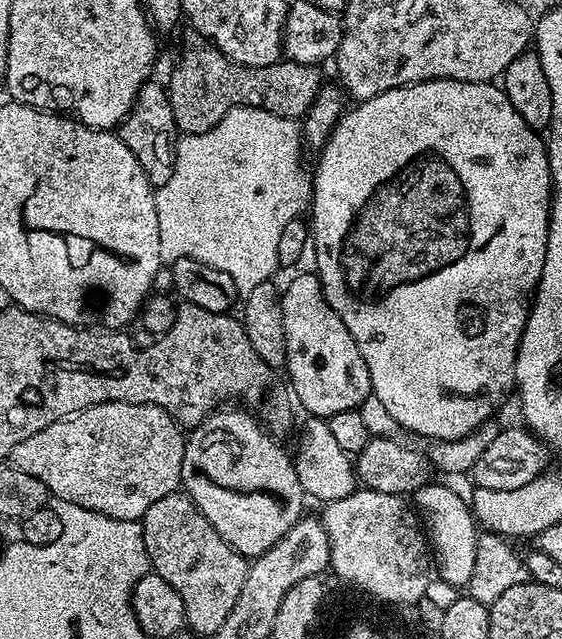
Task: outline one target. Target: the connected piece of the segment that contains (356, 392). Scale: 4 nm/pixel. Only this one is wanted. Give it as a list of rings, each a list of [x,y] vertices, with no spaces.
[[[297,273],[294,276],[294,279],[281,291],[285,334],[284,370],[289,371],[288,382],[291,384],[292,394],[295,399],[297,394],[296,402],[298,404],[301,402],[309,410],[308,414],[313,417],[328,417],[344,411],[356,411],[373,390],[371,377],[367,373],[367,361],[363,361],[363,353],[359,353],[359,345],[355,345],[355,337],[347,333],[347,325],[339,321],[339,313],[331,309],[321,288],[321,280],[316,274]]]

